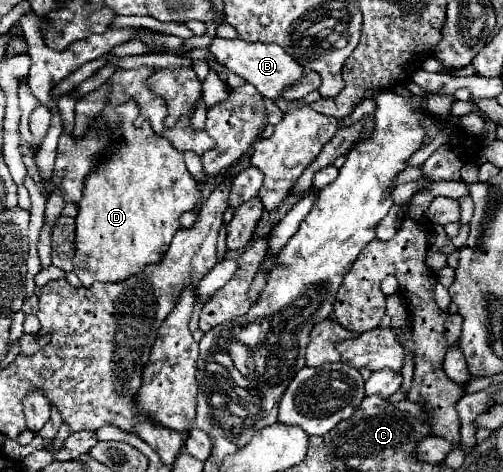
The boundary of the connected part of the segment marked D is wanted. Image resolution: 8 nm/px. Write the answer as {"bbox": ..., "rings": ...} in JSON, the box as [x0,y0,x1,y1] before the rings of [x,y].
{"bbox":[74,101,200,285],"rings":[[[134,101],[122,103],[116,107],[120,123],[108,133],[110,143],[106,151],[100,153],[98,163],[94,163],[92,171],[84,179],[84,191],[78,205],[76,215],[76,253],[74,253],[74,273],[80,277],[84,285],[92,285],[96,281],[116,283],[142,271],[148,263],[156,263],[160,255],[168,249],[172,235],[180,229],[178,217],[184,211],[190,211],[200,201],[200,187],[196,179],[184,165],[184,155],[168,143],[168,139],[152,133],[152,127],[142,123],[136,127],[134,121],[140,115],[140,107]]]}

